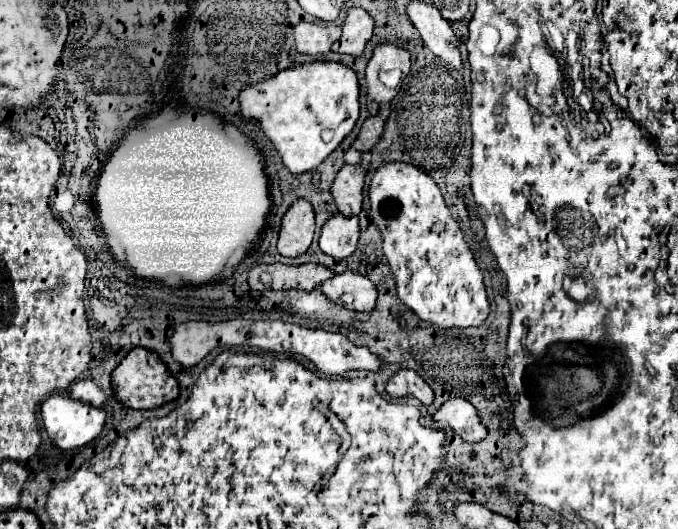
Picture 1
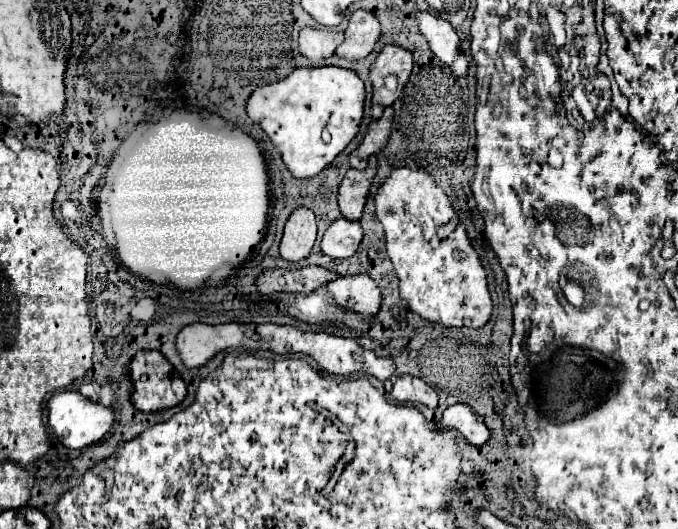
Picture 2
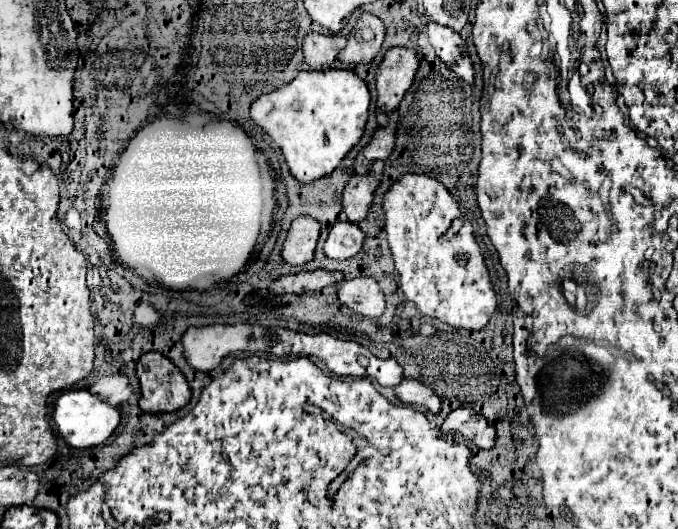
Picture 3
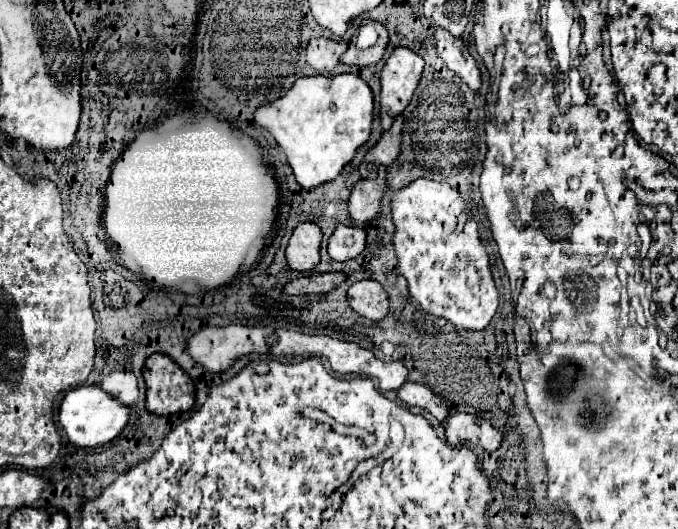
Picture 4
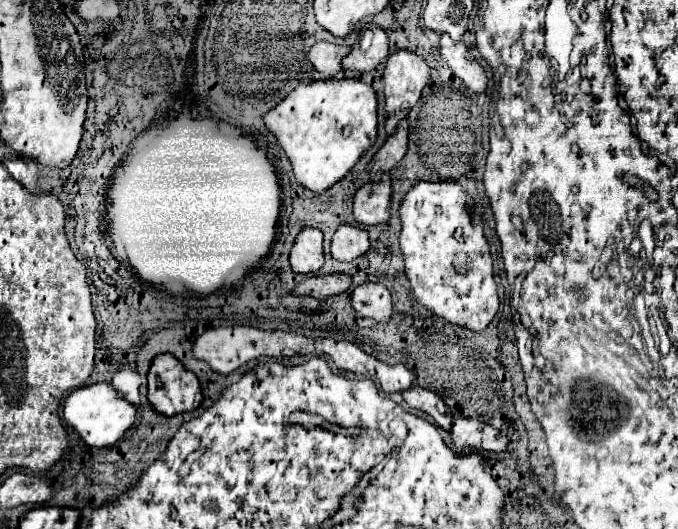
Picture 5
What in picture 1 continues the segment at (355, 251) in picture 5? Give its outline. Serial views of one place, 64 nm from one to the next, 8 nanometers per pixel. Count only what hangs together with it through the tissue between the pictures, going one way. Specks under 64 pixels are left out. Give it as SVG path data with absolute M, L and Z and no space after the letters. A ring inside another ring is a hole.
M342 214L332 216L320 234L320 250L328 256L332 256L334 260L342 260L348 258L358 244L358 236L360 236L360 228L358 228L358 218L346 218Z

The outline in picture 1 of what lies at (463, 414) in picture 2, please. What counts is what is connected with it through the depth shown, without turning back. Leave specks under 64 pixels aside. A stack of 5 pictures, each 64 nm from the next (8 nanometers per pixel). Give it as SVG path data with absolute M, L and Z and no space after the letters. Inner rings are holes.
M452 398L444 402L442 408L434 414L434 420L452 428L466 442L480 442L488 434L476 408L464 398Z

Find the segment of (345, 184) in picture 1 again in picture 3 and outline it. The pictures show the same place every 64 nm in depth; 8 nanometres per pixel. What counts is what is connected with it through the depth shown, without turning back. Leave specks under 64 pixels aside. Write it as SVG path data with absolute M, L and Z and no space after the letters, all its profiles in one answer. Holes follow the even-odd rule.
M376 162L372 168L372 174L352 176L352 180L348 182L342 194L342 206L350 222L360 224L366 218L374 200L374 192L382 180L382 172L384 172L384 164Z

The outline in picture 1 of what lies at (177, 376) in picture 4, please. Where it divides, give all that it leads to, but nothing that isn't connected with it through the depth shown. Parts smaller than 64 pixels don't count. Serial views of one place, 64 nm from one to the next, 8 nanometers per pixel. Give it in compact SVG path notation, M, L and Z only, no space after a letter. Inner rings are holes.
M134 348L114 370L112 376L114 382L114 396L118 402L122 402L128 408L138 410L154 410L168 402L174 402L180 396L180 384L170 374L166 364L160 360L156 352L148 352L146 348Z

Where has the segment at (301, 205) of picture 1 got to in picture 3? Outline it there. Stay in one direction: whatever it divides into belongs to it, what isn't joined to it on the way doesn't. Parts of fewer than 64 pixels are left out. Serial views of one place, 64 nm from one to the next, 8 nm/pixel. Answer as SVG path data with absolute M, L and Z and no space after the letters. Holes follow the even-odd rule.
M310 216L296 218L284 242L282 258L292 266L304 266L312 262L318 236L320 236L320 224L314 218Z

